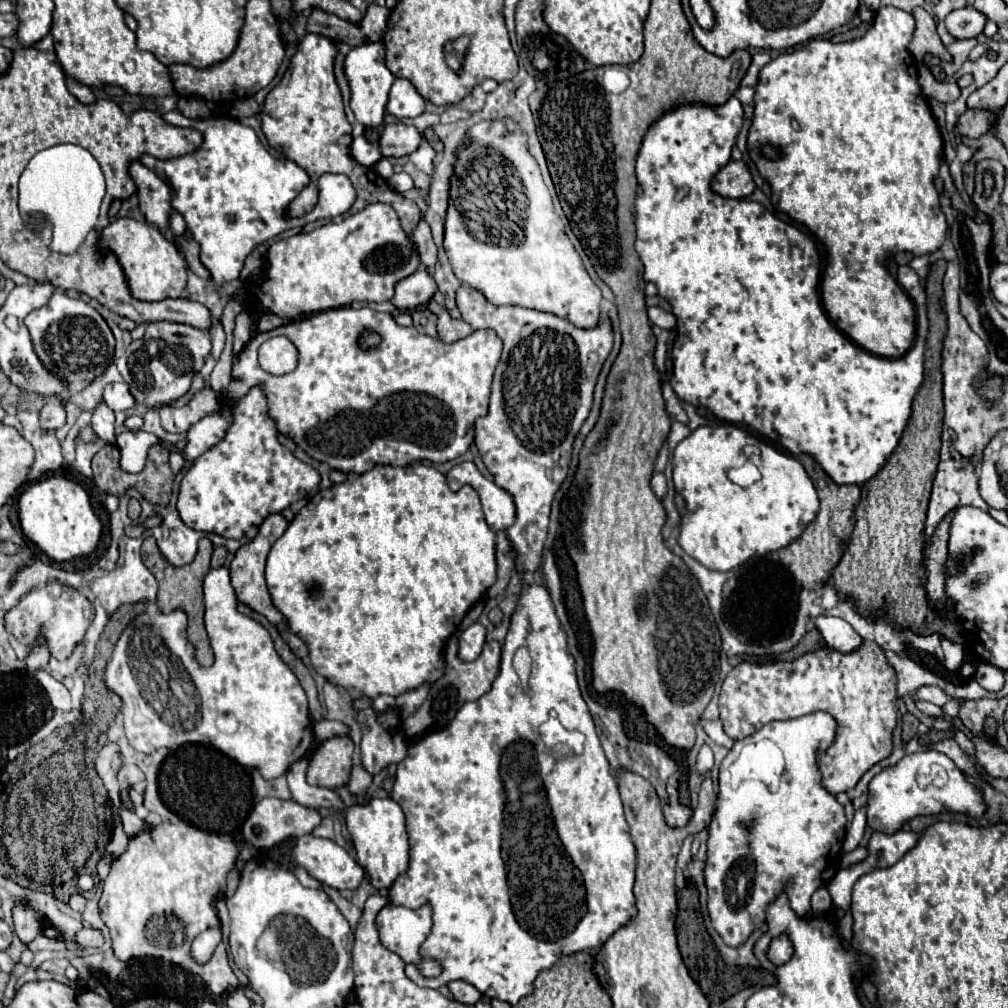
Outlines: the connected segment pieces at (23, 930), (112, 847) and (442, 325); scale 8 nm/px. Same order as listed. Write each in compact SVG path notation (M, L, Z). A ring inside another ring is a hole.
M17 899L13 907L13 925L15 933L23 943L31 943L39 933L45 931L43 915L29 899Z
M117 825L117 827L115 827L115 831L113 831L111 841L109 841L109 843L107 843L107 847L105 847L103 861L113 863L119 855L123 855L123 853L127 851L127 843L129 843L129 835L123 831L123 827L121 827L121 825Z
M429 301L427 303L429 311L437 315L437 331L439 331L439 339L445 343L453 343L459 341L463 337L467 337L469 333L473 333L473 327L463 321L463 319L453 319L445 307L441 307L437 301Z

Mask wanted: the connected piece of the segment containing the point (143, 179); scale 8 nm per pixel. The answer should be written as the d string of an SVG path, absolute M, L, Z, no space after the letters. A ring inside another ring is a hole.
M133 161L129 165L129 175L133 177L137 185L137 195L139 195L139 207L147 221L155 223L161 231L165 231L169 223L169 187L145 165L139 161Z

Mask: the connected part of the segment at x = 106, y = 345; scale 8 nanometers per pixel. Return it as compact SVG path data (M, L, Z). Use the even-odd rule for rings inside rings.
M55 291L45 307L27 315L25 325L31 333L35 353L41 357L41 361L45 361L45 367L57 373L61 379L69 383L93 381L109 367L115 349L113 333L105 319L85 301L71 299L65 293Z

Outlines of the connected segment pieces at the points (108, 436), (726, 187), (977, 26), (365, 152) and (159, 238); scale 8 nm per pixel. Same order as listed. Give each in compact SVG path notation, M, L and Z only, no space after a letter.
M101 401L95 411L93 411L93 419L91 419L91 427L95 431L95 435L99 439L103 439L105 443L113 443L115 441L115 413L107 407L105 401Z
M729 161L717 177L713 177L713 191L723 197L743 199L749 197L755 189L751 171L745 161Z
M969 7L955 9L955 11L949 13L947 19L945 19L947 31L949 31L955 39L973 39L973 37L981 35L985 23L987 23L987 17L985 17L981 11L969 9Z
M355 137L353 145L351 145L351 155L353 159L363 165L363 167L371 167L381 159L381 153L375 145L371 145L365 137Z
M115 219L101 233L101 247L111 249L127 275L131 293L141 301L161 301L165 297L181 297L187 285L187 267L175 243L167 241L157 227L135 219Z

